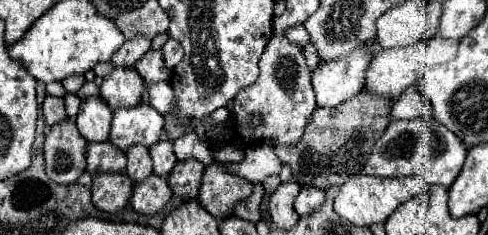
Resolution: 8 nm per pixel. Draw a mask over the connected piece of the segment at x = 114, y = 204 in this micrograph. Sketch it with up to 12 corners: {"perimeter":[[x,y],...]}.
{"perimeter":[[100,174],[92,182],[92,204],[122,210],[132,192],[124,174]]}

